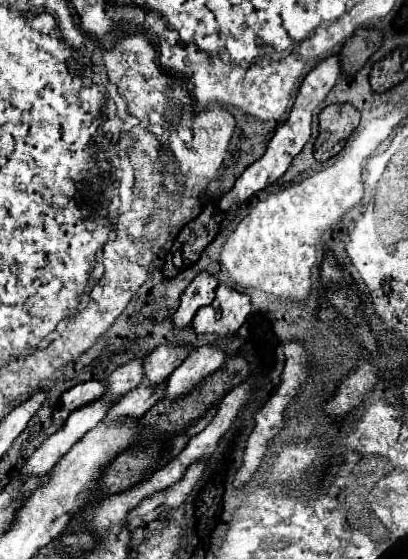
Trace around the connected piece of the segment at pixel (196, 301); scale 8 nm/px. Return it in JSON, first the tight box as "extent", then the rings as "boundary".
{"extent":[172,273,218,329],"boundary":[[[208,273],[196,275],[196,279],[182,293],[182,303],[172,317],[172,325],[176,329],[186,329],[192,323],[192,317],[196,315],[196,311],[202,305],[208,305],[210,301],[214,301],[216,287],[218,287],[218,281],[212,275]]]}

